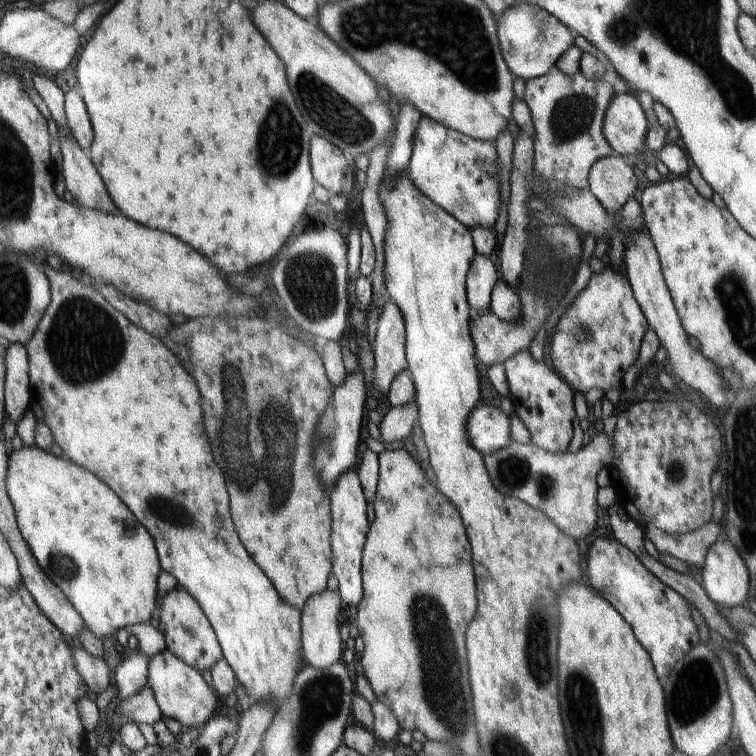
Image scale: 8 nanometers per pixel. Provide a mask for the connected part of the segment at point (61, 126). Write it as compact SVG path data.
M36 70L33 73L34 89L46 103L59 132L70 135L71 129L68 127L67 117L65 116L65 94L44 72Z

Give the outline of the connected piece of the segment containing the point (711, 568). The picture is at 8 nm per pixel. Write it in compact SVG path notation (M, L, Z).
M726 538L709 547L700 576L701 587L712 603L726 609L746 606L750 595L749 573Z

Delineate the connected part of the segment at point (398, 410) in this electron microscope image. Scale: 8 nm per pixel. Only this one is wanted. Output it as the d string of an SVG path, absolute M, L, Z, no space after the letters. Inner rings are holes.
M414 399L402 407L391 407L379 425L382 442L388 447L399 445L403 438L412 436L417 423L419 413Z

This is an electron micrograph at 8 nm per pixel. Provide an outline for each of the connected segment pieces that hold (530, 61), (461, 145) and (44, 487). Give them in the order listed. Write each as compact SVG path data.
M529 3L514 4L497 16L497 38L502 59L510 73L524 81L545 76L574 45L574 37L575 34L558 18Z
M425 115L418 122L414 135L413 152L406 173L409 182L470 230L474 227L487 229L495 224L502 203L495 141L473 140Z
M22 447L14 451L7 460L7 494L12 502L16 521L30 551L42 571L62 590L62 593L68 598L68 601L74 606L75 611L80 614L86 628L88 628L98 639L110 637L112 633L117 632L125 626L138 625L141 623L150 623L152 612L157 607L156 598L158 594L158 578L162 568L157 556L154 540L146 531L146 528L134 518L134 514L122 504L122 500L104 484L100 482L92 472L81 468L71 462L67 457L57 458L48 452L34 447Z

